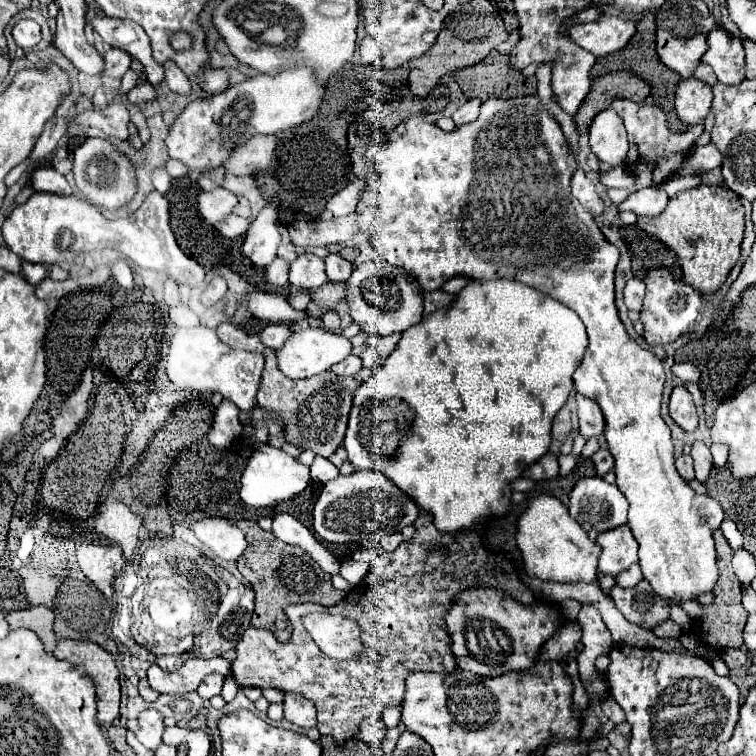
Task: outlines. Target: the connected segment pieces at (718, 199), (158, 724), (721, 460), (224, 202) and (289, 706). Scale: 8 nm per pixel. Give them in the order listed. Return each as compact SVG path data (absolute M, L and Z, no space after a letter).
M702 184L670 198L662 214L654 218L638 216L638 228L662 240L678 256L686 284L694 286L700 294L714 294L738 262L744 238L744 208L732 190Z
M148 708L138 716L138 722L140 722L140 730L136 732L136 738L148 750L156 750L162 744L162 730L164 730L162 714L156 708Z
M712 444L712 456L714 456L714 466L724 466L726 458L728 458L728 448L724 444Z
M218 188L212 192L202 192L198 195L198 210L202 214L204 223L210 228L224 222L238 204L238 196L226 188Z
M286 694L284 698L284 718L300 728L316 726L316 708L310 700L298 694Z

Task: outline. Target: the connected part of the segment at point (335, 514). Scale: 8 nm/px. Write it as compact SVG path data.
M360 470L350 476L338 476L324 484L320 498L314 504L314 530L320 540L326 542L380 542L384 534L396 534L402 530L404 540L414 536L412 524L418 518L418 506L400 492L382 472L376 470Z

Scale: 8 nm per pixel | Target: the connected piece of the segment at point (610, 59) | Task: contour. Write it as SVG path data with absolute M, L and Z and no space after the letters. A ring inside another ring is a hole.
M652 12L644 14L644 18L636 24L636 34L632 36L632 40L620 52L598 58L598 62L592 70L592 76L602 76L602 74L608 74L608 72L616 72L616 70L628 70L632 74L634 72L640 74L640 78L646 80L652 86L652 98L654 100L674 100L674 90L678 88L682 78L678 74L674 74L672 70L668 70L666 66L662 66L662 62L656 54L656 22L654 22Z

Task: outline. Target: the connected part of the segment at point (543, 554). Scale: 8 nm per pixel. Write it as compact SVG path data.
M538 496L528 504L518 520L516 542L522 550L524 568L532 578L562 584L594 582L598 578L600 546L590 542L588 534L578 526L578 522L574 522L574 518L570 518L568 508L558 498Z

